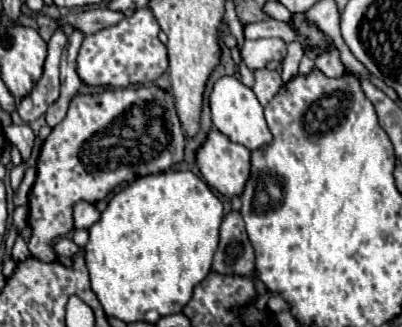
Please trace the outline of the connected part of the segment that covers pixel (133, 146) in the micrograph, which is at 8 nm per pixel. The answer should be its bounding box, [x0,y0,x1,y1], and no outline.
[28,86,184,262]

